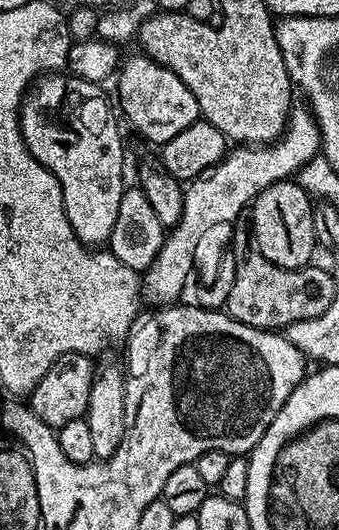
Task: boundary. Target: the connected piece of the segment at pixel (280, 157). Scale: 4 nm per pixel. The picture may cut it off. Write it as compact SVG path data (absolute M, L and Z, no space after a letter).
M291 107L290 119L286 121L286 130L277 140L269 144L259 144L257 146L234 146L226 153L226 157L214 168L200 173L195 180L189 181L184 188L184 210L180 214L180 222L166 232L166 240L160 246L160 254L152 262L152 266L147 268L141 277L142 291L145 299L151 300L154 306L169 306L179 299L178 296L186 288L186 279L190 272L195 271L194 255L196 254L196 244L200 240L200 234L204 230L211 229L218 222L228 222L233 225L238 215L245 213L253 205L255 198L267 188L281 180L291 179L312 157L319 155L322 147L322 135L318 132L318 123L314 121L314 114L309 107Z

